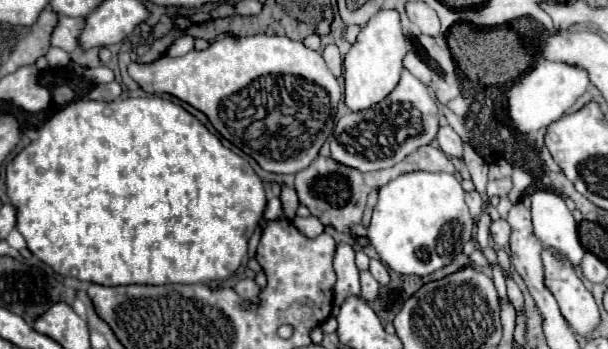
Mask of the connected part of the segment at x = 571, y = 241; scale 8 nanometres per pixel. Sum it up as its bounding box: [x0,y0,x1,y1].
[531,190,585,268]

